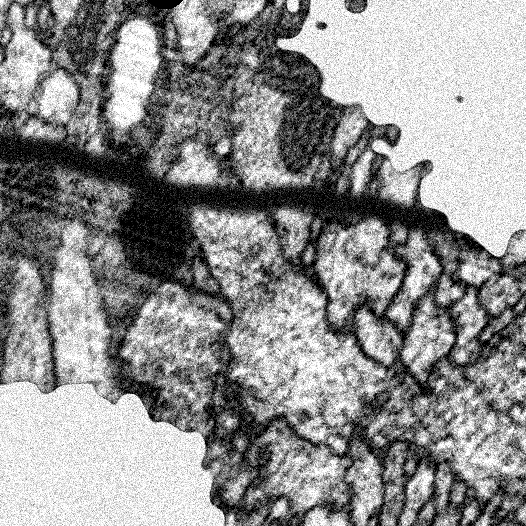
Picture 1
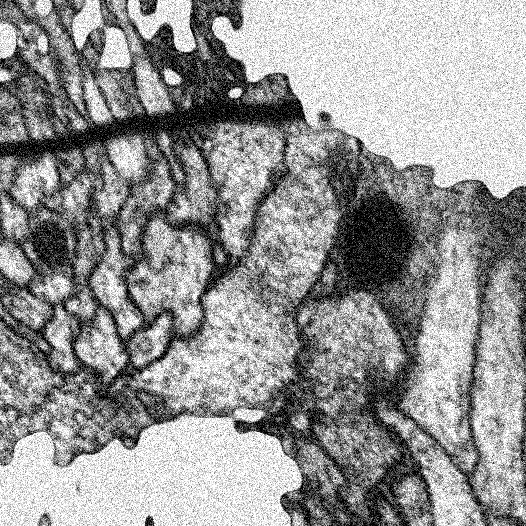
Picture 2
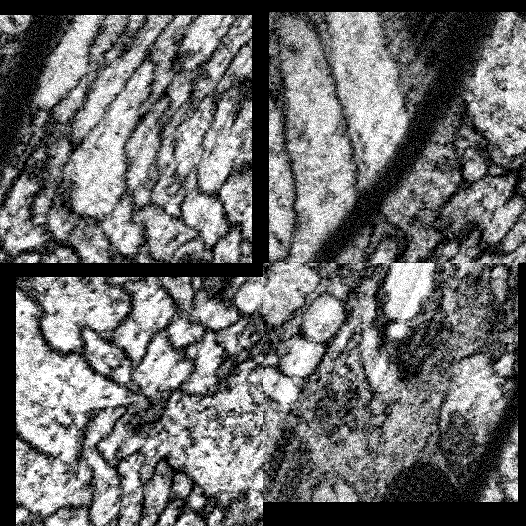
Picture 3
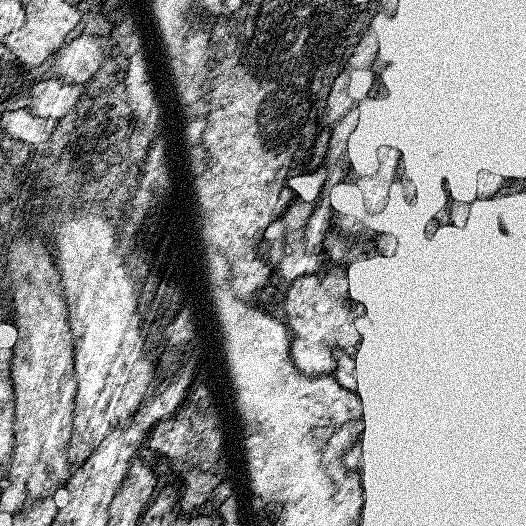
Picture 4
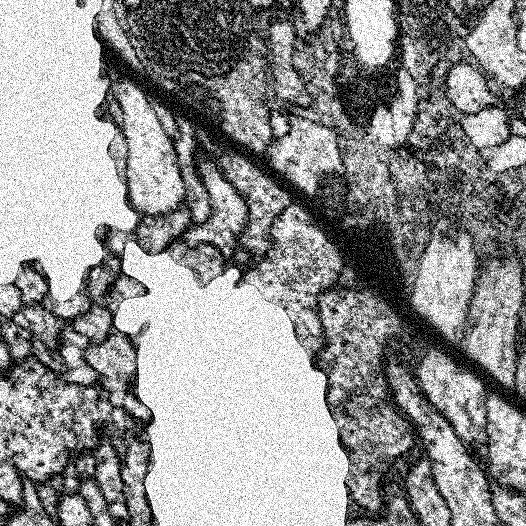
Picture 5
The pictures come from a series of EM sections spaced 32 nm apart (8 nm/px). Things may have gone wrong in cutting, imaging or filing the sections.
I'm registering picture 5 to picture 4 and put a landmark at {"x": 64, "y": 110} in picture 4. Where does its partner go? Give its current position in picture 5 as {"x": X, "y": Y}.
{"x": 472, "y": 139}

